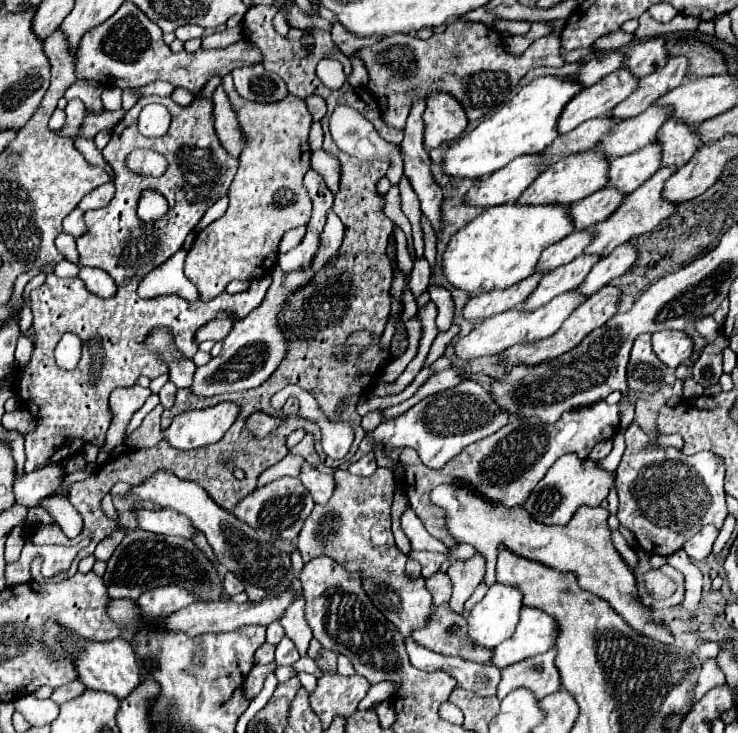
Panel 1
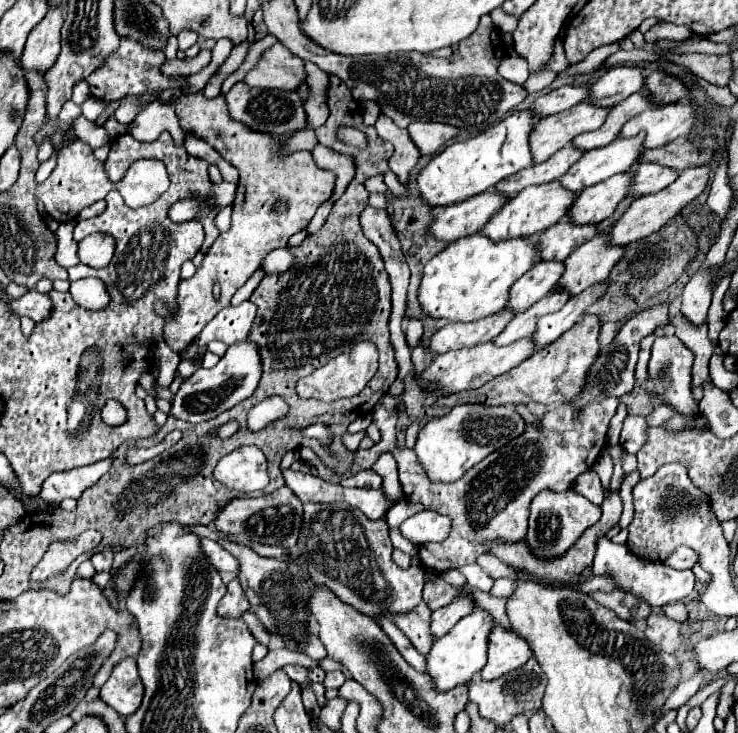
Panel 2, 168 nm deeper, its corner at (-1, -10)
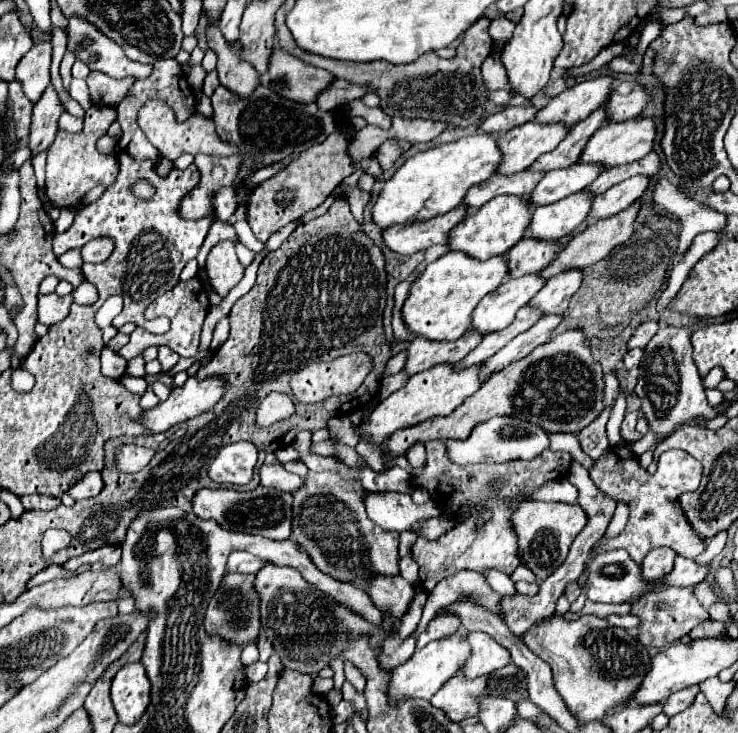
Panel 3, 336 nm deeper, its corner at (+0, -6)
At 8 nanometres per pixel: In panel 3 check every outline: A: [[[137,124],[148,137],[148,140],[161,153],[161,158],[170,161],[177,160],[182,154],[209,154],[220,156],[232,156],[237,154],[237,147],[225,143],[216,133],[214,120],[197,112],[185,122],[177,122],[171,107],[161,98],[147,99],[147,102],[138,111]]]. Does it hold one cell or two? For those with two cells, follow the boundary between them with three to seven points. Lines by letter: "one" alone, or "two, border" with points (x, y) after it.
A: one

